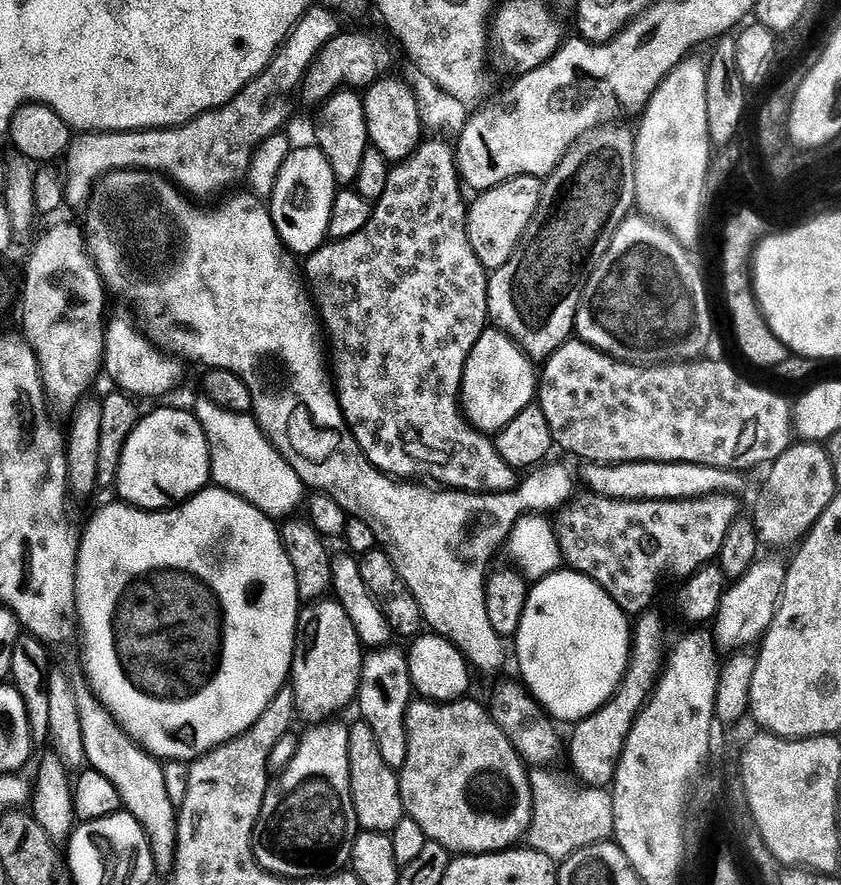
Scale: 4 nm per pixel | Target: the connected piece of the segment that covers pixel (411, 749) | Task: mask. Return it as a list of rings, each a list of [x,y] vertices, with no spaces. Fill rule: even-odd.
[[[416,698],[413,699],[411,704],[407,705],[405,726],[408,733],[408,749],[406,750],[405,764],[398,772],[400,793],[402,794],[407,819],[418,822],[418,826],[422,826],[422,830],[427,834],[431,843],[442,845],[452,854],[487,854],[511,849],[517,842],[525,839],[532,820],[530,772],[519,754],[514,750],[512,743],[506,738],[506,734],[502,734],[500,727],[492,721],[487,707],[483,703],[475,704],[472,698],[451,702],[433,702],[423,698]]]

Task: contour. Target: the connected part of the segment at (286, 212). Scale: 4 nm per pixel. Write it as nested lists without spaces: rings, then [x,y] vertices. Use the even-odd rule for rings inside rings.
[[[293,147],[278,174],[276,188],[270,197],[272,221],[278,230],[280,241],[293,257],[307,258],[324,247],[329,235],[332,210],[337,207],[337,191],[334,170],[330,170],[330,162],[320,148]]]

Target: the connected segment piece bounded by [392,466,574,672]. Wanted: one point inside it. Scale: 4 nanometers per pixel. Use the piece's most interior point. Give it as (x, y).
(451, 598)

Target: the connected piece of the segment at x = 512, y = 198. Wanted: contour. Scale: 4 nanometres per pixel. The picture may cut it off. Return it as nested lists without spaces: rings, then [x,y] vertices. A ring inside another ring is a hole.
[[[519,176],[513,180],[502,182],[490,190],[479,193],[476,201],[471,201],[468,209],[468,237],[470,244],[474,246],[474,252],[478,254],[478,262],[482,262],[485,270],[495,270],[506,266],[506,262],[516,253],[520,247],[520,241],[528,232],[536,213],[541,211],[544,198],[544,184],[539,176]]]

